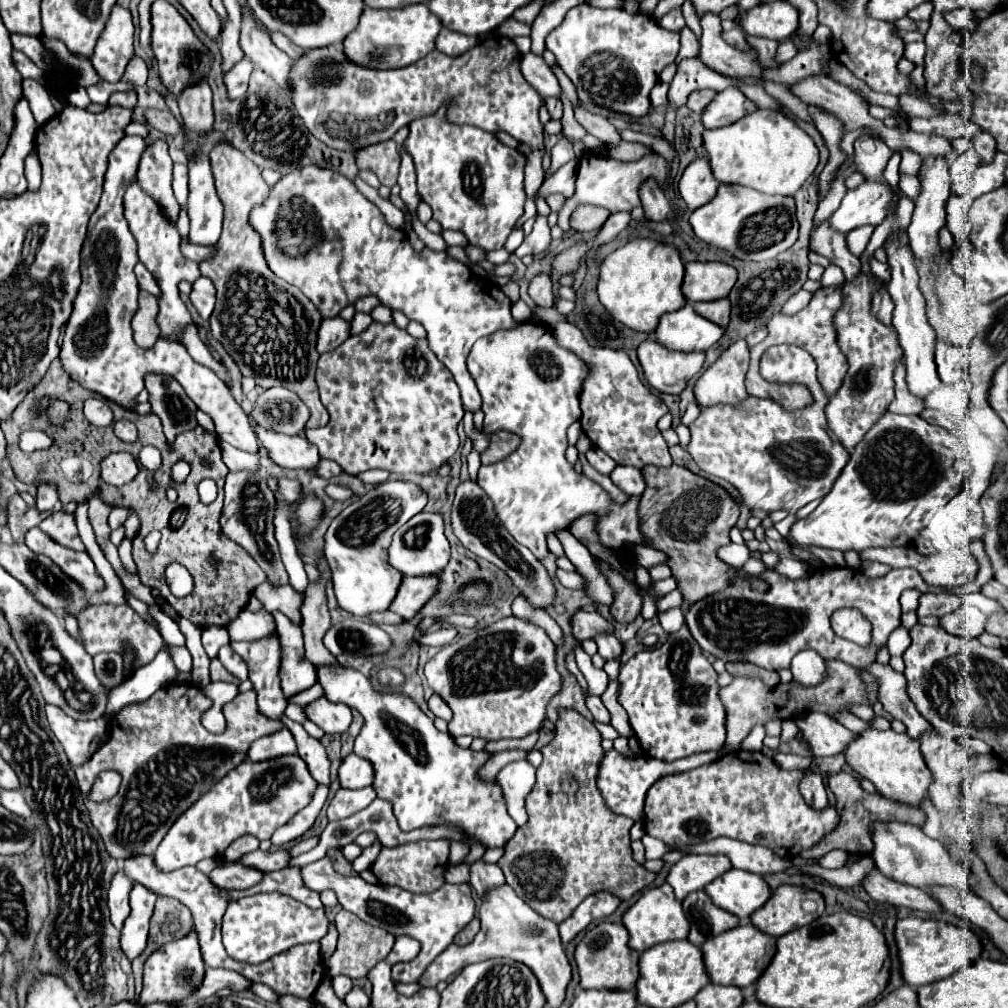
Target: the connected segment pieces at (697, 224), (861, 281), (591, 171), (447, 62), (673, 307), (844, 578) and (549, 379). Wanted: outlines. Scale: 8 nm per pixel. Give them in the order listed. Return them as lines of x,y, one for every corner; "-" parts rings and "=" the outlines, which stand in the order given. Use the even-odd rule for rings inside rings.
719,185
717,195
691,213
689,223
701,241
723,249
741,261
767,261
797,241
799,223
795,221
793,211
793,197
765,195
741,185
=
859,273
853,281
845,281
843,303
833,317
837,343
849,361
849,371
845,373
839,391
829,401
827,417
829,417
829,427
841,439
845,449
853,449
857,441
861,441
861,437
875,425
875,421
881,415
885,415
889,403
895,399
893,373
897,361
903,359
903,349
899,345
895,327
883,325
871,311
873,295
885,283
887,281
881,281
879,277
865,273
=
585,151
583,157
579,157
579,163
577,163
577,171
575,171
575,177
577,177
577,185
575,185
575,195
571,199
565,201
565,207
559,211
559,227
569,231
571,225
569,225
569,217
573,215
573,211
579,207
579,205
599,205
599,207
605,207
607,211
611,213
619,213
619,211
631,211
635,207
641,207
641,201
639,201
639,189
643,185
645,179
655,179
657,185
667,191
669,189
669,165
667,161
657,155
657,153
649,153
645,157
641,157
639,161
635,163
621,163
617,159
611,159
611,157
603,157
601,153
595,153
595,151
=
487,37
479,41
475,47
465,51
463,55
449,57
439,51
431,51
427,57
423,57
419,63
413,63
403,69
389,69
389,71
375,71
375,69
357,69
357,65
349,65
345,57
341,57
339,47
325,47
307,51
305,57
301,57
293,65
293,105
297,115
307,125
309,133
313,133
319,141
325,145
355,153
363,147
389,141
393,135
403,127
409,125
415,119
433,115
443,101
453,101
447,109
445,119
455,125
473,125
481,127
485,131
505,131
513,135
517,141
531,145
531,153
526,156
525,164
525,191
527,197
533,197
541,183
545,181
542,167
545,154
544,125
539,121
539,109
545,105
545,99
525,81
521,75
521,53
515,47
515,43
509,37
=
633,239
603,261
599,269
597,295
603,307
625,327
651,333
663,313
677,311
687,303
681,293
681,281
683,263
675,247
657,243
653,239
=
823,567
799,581
775,571
765,571
763,577
771,583
771,589
765,593
753,591
745,581
735,581
729,589
705,597
687,611
685,621
689,631
705,653
723,661
749,661
779,671
789,667
799,651
815,649
821,657
841,659
863,669
875,659
877,649
887,643
889,633
901,625
901,593
905,589
935,591
935,587
929,589
915,569
893,569
877,579
869,579
861,571
847,567
-
841,607
857,607
873,623
873,649
859,647
835,635
829,617
=
525,327
525,329
497,331
497,333
493,333
493,335
489,335
489,337
483,337
481,341
477,341
477,345
473,345
473,349
471,349
469,357
467,357
467,369
469,369
471,377
473,377
473,381
477,383
477,389
479,389
479,393
481,393
481,397
483,397
483,407
481,407
481,409
483,409
483,413
485,413
485,419
483,419
485,431
487,431
487,433
493,433
493,431
505,429
505,431
511,431
511,433
517,433
517,435
523,437
523,443
517,447
515,453
507,455
507,457
501,459
499,463
493,463
493,465
485,465
485,467
481,467
481,469
479,469
479,479
477,479
479,487
481,487
481,489
489,495
489,499
493,501
493,505
495,505
495,513
497,513
497,517
501,519
501,523
505,525
505,529
507,529
507,531
509,531
509,533
511,533
521,545
529,547
529,549
533,551
535,557
543,559
543,557
547,555
547,543
545,543
545,535
547,535
547,533
553,533
553,531
557,531
557,529
567,529
567,525
569,525
573,519
577,519
577,517
583,515
583,513
591,513
591,511
593,511
593,513
599,515
597,531
599,531
601,543
607,545
615,555
619,555
619,557
627,557
627,555
625,555
625,543
641,545
641,543
643,543
643,535
641,535
641,531
639,531
639,517
637,517
639,497
631,497
631,501
629,501
627,505
619,507
619,505
615,505
615,503
611,501
611,497
607,495
607,491
605,491
601,485
597,485
595,481
587,479
585,475
577,475
577,473
573,471
573,465
569,465
569,463
565,461
565,449
567,449
567,435
565,435
565,433
567,433
567,427
569,427
571,423
575,423
575,421
581,417
581,409
579,409
579,389
581,389
581,381
585,379
585,373
587,373
585,363
577,361
577,357
573,357
573,353
567,353
567,349
561,349
561,347
553,341
553,335
549,333
549,327
533,327
533,329

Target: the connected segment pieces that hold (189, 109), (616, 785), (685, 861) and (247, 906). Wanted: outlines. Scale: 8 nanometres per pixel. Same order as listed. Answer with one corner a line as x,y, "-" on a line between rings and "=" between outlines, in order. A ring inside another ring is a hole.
207,81
187,85
177,103
181,109
183,125
193,131
211,131
213,129
213,95
=
617,749
605,751
601,765
599,765
599,775
597,775
597,787
601,791
601,797
605,801
605,805
615,813
615,815
623,815
629,817
633,821
643,821
643,803
645,803
645,795
649,791
649,787
661,779
661,775
673,775
673,773
681,773
681,771
689,771
693,767
699,767
703,763
709,763
713,759
719,757
719,751
705,751
705,753
695,753
677,761
659,761
653,757
625,757
621,755
=
685,855
671,867
667,883
673,887
675,897
683,901
689,893
703,889
729,869
731,861
725,855
=
263,893
231,901
223,915
223,945
229,957
243,963
263,963
299,943
321,941
329,931
325,909
311,909
289,895

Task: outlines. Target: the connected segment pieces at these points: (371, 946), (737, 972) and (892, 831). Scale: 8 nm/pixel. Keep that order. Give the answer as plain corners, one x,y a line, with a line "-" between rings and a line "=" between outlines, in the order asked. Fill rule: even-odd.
339,911
335,917
335,923
339,931
339,943
337,943
337,951
325,961
325,971
329,977
347,975
351,979
363,979
367,977
369,969
373,969
379,961
383,961
389,955
389,951
393,949
395,937
391,933
387,933
381,927
373,927
361,921
359,917
351,915
349,911
=
739,925
737,929
729,929
701,945
703,961
711,983
717,985
735,985
747,987
757,981
757,977
765,971
771,957
775,955
775,939
771,935
761,933
753,925
=
883,823
877,825
877,831
873,835
875,849
871,853
875,867
885,875
891,877
893,881
921,887
921,889
931,889
933,885
945,885
945,887
955,887
955,889
967,889
967,869
963,867
961,861
953,859
943,843
937,839
931,839
923,833
923,829
907,825
907,823

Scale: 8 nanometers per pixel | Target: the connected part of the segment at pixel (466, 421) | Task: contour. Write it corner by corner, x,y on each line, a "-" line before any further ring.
467,413
467,415
463,417
463,425
465,425
465,435
467,435
467,437
471,439
471,443
473,443
473,449
475,449
477,453
483,453
485,447
489,445
489,437
475,429
475,425
473,425
473,415
471,415
471,413

